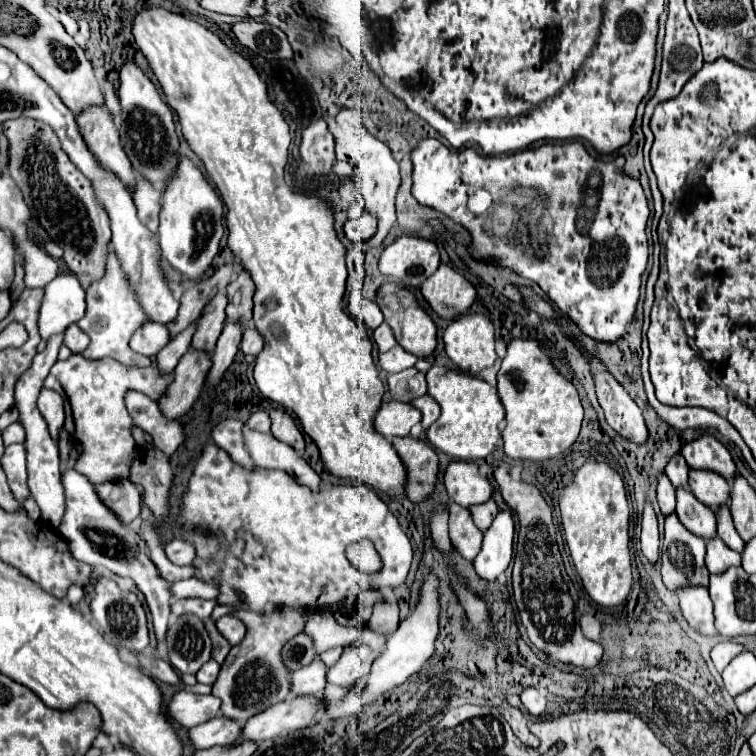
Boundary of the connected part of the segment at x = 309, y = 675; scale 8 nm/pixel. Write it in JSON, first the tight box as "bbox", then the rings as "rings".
{"bbox":[292,660,328,694],"rings":[[[312,660],[308,666],[292,672],[292,694],[322,694],[326,688],[328,666],[322,660]]]}

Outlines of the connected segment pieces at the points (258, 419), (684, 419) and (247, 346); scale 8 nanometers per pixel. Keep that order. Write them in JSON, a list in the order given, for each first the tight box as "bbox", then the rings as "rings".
[{"bbox":[246,412,272,434],"rings":[[[256,412],[256,414],[252,414],[246,424],[248,424],[248,428],[252,428],[252,430],[256,430],[256,432],[272,434],[272,432],[270,432],[270,418],[268,418],[266,412]]]},{"bbox":[642,356,740,440],"rings":[[[644,356],[644,366],[642,366],[642,378],[644,378],[644,388],[646,388],[646,396],[650,406],[656,410],[656,414],[666,420],[670,426],[678,428],[678,430],[686,430],[686,428],[706,428],[712,426],[716,430],[720,430],[722,436],[730,438],[730,440],[740,440],[740,434],[718,414],[714,414],[712,410],[706,408],[674,408],[674,406],[664,406],[658,402],[658,398],[654,396],[654,386],[650,382],[648,376],[648,364],[646,364],[646,356]]]},{"bbox":[242,324,264,356],"rings":[[[250,324],[242,338],[242,352],[256,356],[256,354],[260,354],[262,348],[264,348],[264,338],[254,330],[254,324]]]}]

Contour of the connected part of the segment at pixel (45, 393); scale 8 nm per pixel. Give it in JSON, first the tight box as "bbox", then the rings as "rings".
{"bbox":[38,388,64,442],"rings":[[[42,388],[38,396],[38,410],[44,416],[50,436],[54,442],[60,440],[60,430],[64,426],[64,406],[62,406],[62,396],[54,390]]]}

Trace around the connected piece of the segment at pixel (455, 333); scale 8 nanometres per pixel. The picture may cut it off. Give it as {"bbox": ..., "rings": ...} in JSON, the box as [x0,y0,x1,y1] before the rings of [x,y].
{"bbox":[442,314,501,387],"rings":[[[464,314],[464,316],[460,316],[458,320],[454,320],[454,322],[446,328],[442,340],[444,340],[446,354],[450,356],[450,360],[452,360],[462,372],[477,376],[491,386],[496,387],[497,373],[501,366],[501,359],[496,360],[498,356],[496,356],[496,350],[494,350],[494,326],[492,326],[492,322],[490,322],[488,316],[484,316],[484,314]]]}

